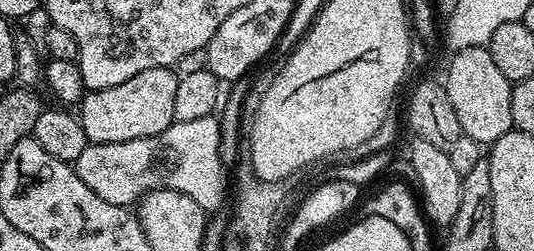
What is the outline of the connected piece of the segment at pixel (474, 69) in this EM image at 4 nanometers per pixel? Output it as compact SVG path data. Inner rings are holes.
M488 47L468 48L462 52L452 53L448 58L450 59L449 69L446 70L445 76L443 75L443 83L447 90L447 98L451 98L451 106L455 109L455 118L459 118L461 134L479 145L491 146L496 140L503 138L503 134L514 131L511 122L513 84L499 71L499 66L495 66Z

